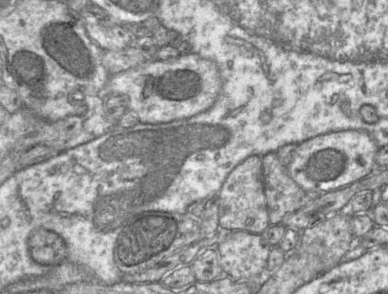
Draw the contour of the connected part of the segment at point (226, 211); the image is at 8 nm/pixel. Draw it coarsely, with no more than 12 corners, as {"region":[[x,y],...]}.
{"region":[[262,156],[229,173],[217,195],[221,230],[270,227]]}

